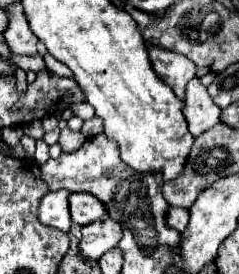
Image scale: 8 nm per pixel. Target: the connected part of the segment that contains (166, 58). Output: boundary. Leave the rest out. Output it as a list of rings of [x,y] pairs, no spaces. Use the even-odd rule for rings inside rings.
[[[147,45],[147,51],[149,51],[151,67],[157,73],[157,77],[165,85],[169,85],[179,99],[183,99],[185,85],[195,75],[195,69],[197,69],[195,63],[189,61],[185,55],[165,51],[165,49],[155,47],[155,45]]]

